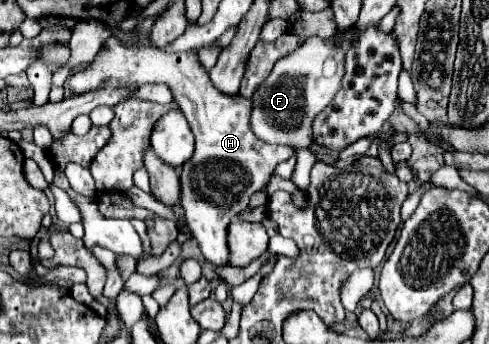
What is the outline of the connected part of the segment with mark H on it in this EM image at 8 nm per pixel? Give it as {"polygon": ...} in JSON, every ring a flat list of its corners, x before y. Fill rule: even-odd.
{"polygon":[[154,17,144,19,136,31,142,41,138,47,126,47,120,39,110,37,104,53,94,59,94,65,82,73,76,73,70,81,74,93,86,93,98,89,104,79,110,79,112,85,124,85,126,81,144,85,144,83,166,83,172,89,174,99,180,103,180,109,196,137,194,157,180,169,182,171,182,207,184,219,190,233,198,239,204,257,214,265,228,265,228,247,226,247,226,227,228,223,248,207,250,195,260,191,274,167,280,161,286,161,294,155,292,147,270,145,260,141,250,131,250,99,240,95,224,95,216,91,208,79,208,73,198,63,196,53,164,53,148,45,144,39,152,27]]}

